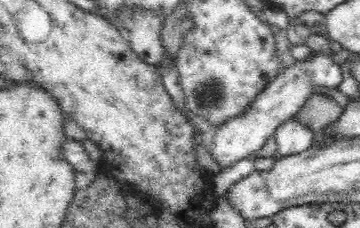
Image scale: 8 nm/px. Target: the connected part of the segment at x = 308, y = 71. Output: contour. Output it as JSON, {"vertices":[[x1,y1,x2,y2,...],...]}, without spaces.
{"vertices":[[313,53,306,61,296,61,288,69,281,70,275,80,249,102,246,110,239,115,233,115,221,125,214,126,215,136,211,144,211,157,221,166,222,170,231,168,236,162,257,153,270,138,275,137,277,130,292,120,311,94,312,85,337,87,343,80,340,66,331,56]]}

